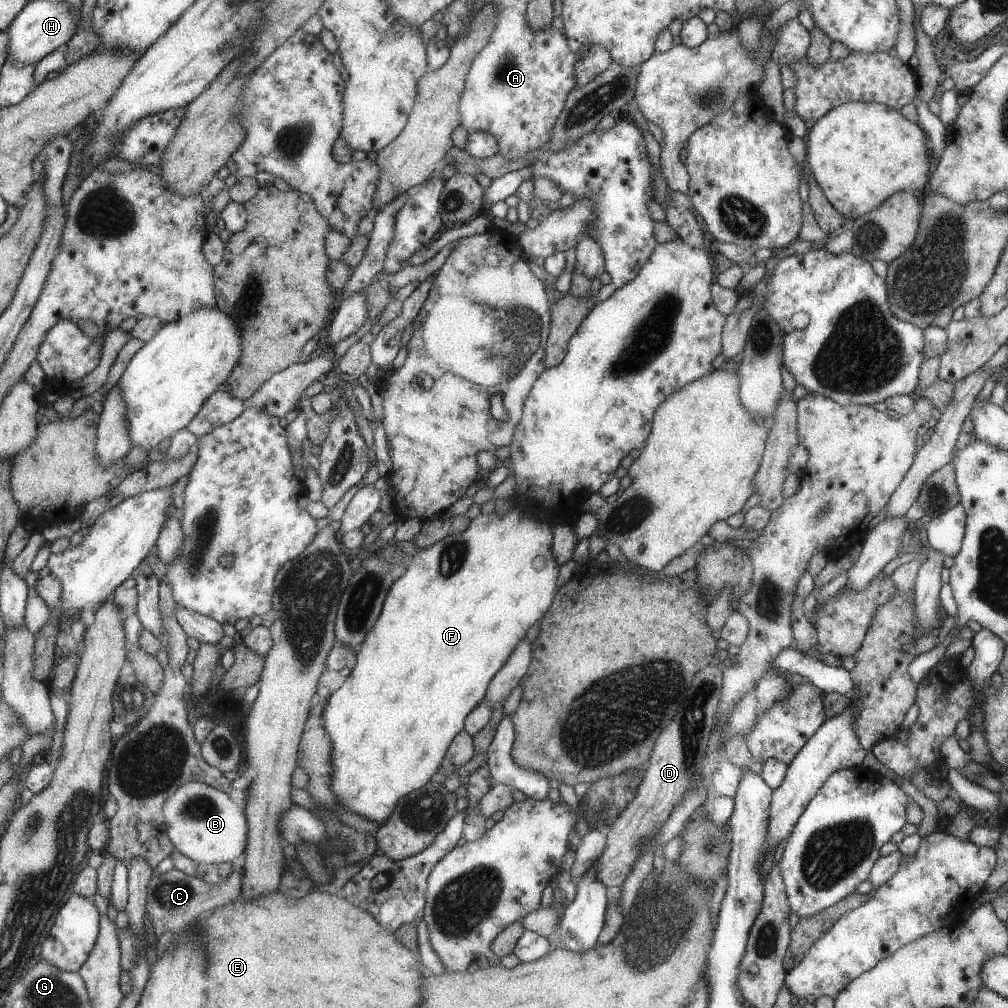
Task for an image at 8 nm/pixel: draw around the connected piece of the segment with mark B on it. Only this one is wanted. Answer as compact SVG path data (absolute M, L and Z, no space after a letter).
M188 782L179 786L163 809L165 835L177 852L201 864L234 863L246 850L248 823L246 812L222 790L205 786L202 782Z

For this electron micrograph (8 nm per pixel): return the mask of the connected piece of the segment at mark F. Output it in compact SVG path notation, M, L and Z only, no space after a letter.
M517 505L511 506L503 516L491 512L482 514L470 519L467 529L461 534L450 534L437 541L429 548L420 549L411 562L405 568L403 574L390 586L386 601L383 602L382 613L375 621L374 628L366 634L365 641L361 644L356 655L356 663L346 676L343 683L335 692L326 698L325 707L321 712L321 725L329 740L331 740L331 750L329 750L329 764L331 764L331 791L335 794L335 799L339 800L341 811L358 814L361 818L373 822L375 826L381 826L387 822L394 812L399 798L417 790L420 786L425 786L426 782L435 777L439 766L445 761L447 749L450 742L463 731L466 717L474 710L483 699L489 680L493 678L495 672L505 664L517 642L525 636L525 632L539 620L545 612L549 612L553 594L555 594L555 583L559 574L558 563L554 562L553 555L553 531L545 522L537 521L527 510L522 510Z

